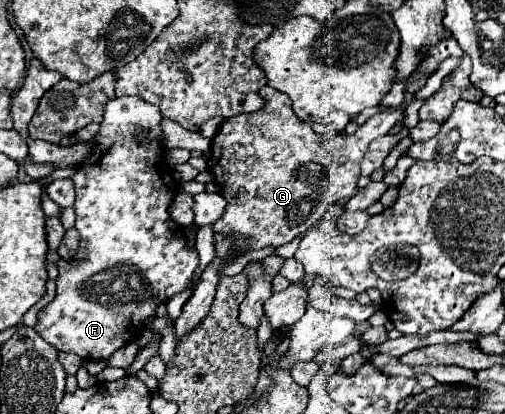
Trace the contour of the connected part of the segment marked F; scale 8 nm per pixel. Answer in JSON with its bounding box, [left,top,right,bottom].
[35,97,199,359]

